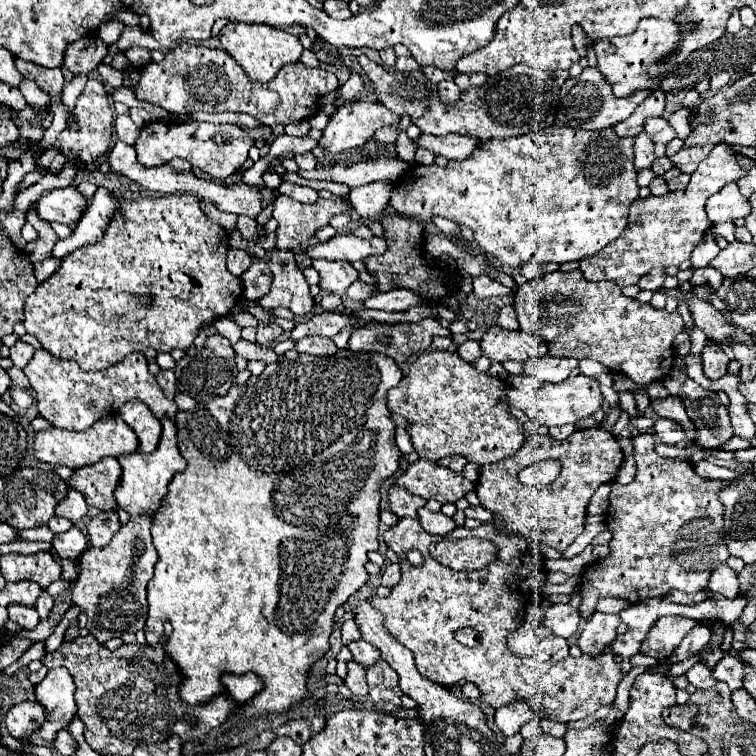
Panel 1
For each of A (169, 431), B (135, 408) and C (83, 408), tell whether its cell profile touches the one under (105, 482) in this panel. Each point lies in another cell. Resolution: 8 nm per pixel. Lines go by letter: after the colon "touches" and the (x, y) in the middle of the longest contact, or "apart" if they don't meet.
A: touches (120, 479)
B: apart
C: apart

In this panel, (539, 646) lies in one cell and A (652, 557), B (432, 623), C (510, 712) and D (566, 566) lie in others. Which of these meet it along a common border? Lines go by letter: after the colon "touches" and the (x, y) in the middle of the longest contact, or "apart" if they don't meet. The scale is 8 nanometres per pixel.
A: apart
B: touches (529, 655)
C: apart
D: apart

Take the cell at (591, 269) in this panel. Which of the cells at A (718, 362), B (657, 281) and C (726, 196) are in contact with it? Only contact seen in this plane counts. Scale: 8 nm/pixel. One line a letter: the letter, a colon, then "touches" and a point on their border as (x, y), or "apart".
A: apart
B: touches (650, 270)
C: touches (710, 196)

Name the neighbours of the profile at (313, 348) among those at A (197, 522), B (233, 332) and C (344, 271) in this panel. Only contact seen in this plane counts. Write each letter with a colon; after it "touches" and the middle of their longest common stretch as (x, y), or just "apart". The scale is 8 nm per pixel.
A: touches (323, 356)
B: apart
C: apart

